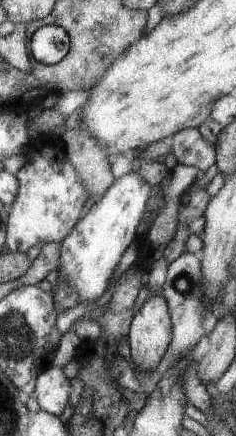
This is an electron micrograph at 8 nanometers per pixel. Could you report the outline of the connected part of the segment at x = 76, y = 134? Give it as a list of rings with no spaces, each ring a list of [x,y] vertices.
[[[78,128],[64,131],[62,145],[68,155],[70,165],[77,171],[78,178],[88,195],[102,197],[113,184],[108,155],[94,137]]]

